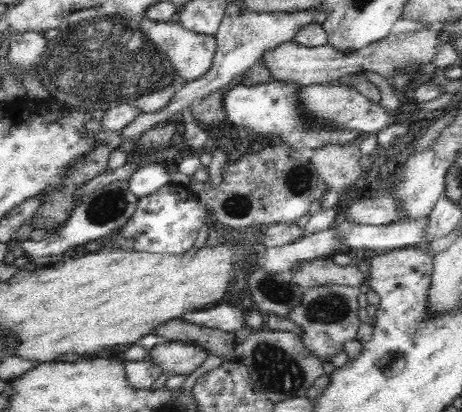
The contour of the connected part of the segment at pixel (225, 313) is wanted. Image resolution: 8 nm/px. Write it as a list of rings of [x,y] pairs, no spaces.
[[[225,302],[214,305],[214,308],[210,309],[184,312],[182,316],[178,316],[177,320],[188,325],[192,324],[228,332],[241,331],[245,322],[244,314],[238,308],[232,308]]]

